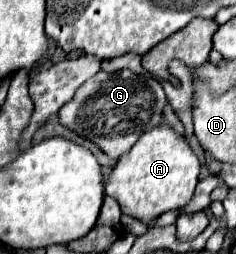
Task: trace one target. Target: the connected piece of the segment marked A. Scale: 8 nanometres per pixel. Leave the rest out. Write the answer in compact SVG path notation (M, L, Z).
M162 123L146 131L136 141L136 145L120 157L106 181L106 195L112 195L118 201L122 213L150 223L158 215L170 209L178 209L192 199L198 173L200 161L188 145L186 137L176 133L168 123Z

